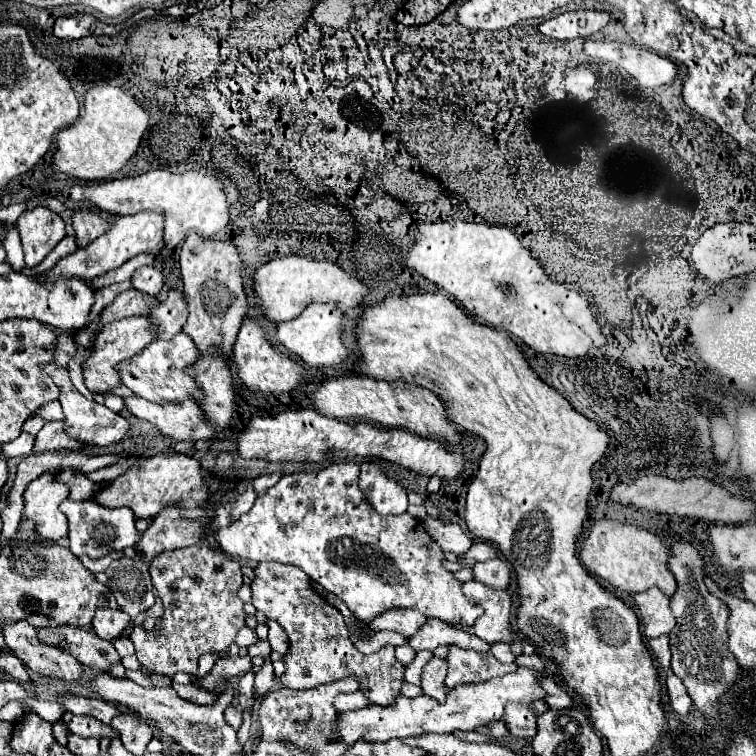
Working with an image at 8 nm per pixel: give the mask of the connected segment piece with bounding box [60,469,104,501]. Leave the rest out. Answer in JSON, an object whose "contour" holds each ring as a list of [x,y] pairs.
{"contour":[[[66,469],[60,473],[60,479],[64,483],[68,483],[70,487],[70,499],[72,501],[86,501],[92,499],[98,491],[104,489],[104,483],[94,483],[90,481],[82,471],[74,471],[74,469]]]}

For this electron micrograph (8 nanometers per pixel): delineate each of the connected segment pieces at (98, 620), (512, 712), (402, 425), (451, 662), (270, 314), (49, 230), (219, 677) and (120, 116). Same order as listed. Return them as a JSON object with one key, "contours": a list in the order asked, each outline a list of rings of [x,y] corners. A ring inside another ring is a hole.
{"contours":[[[[96,611],[96,617],[92,621],[92,631],[100,639],[114,641],[122,635],[128,623],[130,623],[130,615],[124,611]]],[[[542,701],[530,705],[508,703],[508,707],[504,707],[504,723],[508,727],[508,733],[516,739],[530,739],[536,735],[536,717],[546,709],[548,707],[544,707]]],[[[334,377],[320,385],[320,389],[314,395],[312,407],[318,409],[320,415],[348,421],[368,421],[386,429],[406,429],[410,433],[416,433],[420,437],[442,437],[446,445],[458,445],[460,433],[456,431],[454,423],[446,419],[444,405],[438,401],[436,395],[430,395],[428,389],[416,387],[416,385],[404,385],[402,381],[396,383],[384,383],[374,381],[368,377]]],[[[446,645],[448,647],[448,677],[446,677],[446,689],[456,687],[456,683],[480,683],[490,681],[496,677],[504,677],[518,669],[516,663],[502,665],[494,655],[480,653],[474,649],[462,649],[458,645]]],[[[282,257],[262,265],[254,275],[254,293],[262,315],[272,323],[296,319],[310,303],[336,303],[336,309],[350,311],[366,297],[366,287],[350,273],[328,261],[312,261],[308,257]]],[[[46,207],[24,211],[16,221],[26,255],[26,267],[36,267],[66,237],[64,221]]],[[[236,655],[236,657],[228,657],[228,659],[218,659],[214,663],[214,667],[210,669],[210,673],[206,673],[194,685],[204,689],[204,691],[214,693],[216,697],[220,697],[226,691],[226,685],[232,679],[242,677],[250,669],[252,669],[252,659],[248,655]]],[[[112,85],[92,87],[86,93],[82,117],[56,137],[58,149],[52,157],[52,171],[64,173],[74,183],[108,179],[108,175],[120,171],[136,153],[146,123],[146,111],[130,95]]]]}

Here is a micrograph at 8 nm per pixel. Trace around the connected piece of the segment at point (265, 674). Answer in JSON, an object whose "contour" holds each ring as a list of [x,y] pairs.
{"contour":[[[268,661],[266,665],[262,665],[260,673],[258,673],[256,679],[254,679],[254,691],[256,691],[256,697],[262,699],[272,687],[274,687],[274,669],[272,669],[272,661]]]}

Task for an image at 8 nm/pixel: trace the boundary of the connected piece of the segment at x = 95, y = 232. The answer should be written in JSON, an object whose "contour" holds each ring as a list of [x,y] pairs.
{"contour":[[[78,211],[74,213],[74,231],[76,231],[76,243],[78,247],[90,245],[94,239],[104,235],[110,229],[110,223],[94,211]]]}

